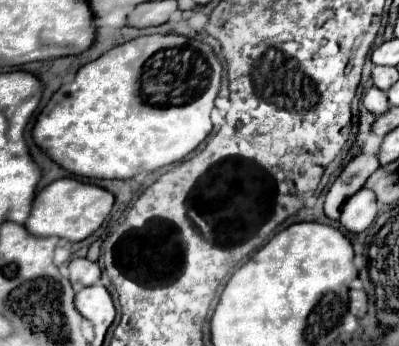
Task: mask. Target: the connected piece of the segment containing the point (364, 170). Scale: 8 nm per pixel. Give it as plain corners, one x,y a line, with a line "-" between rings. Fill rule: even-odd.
358,155
356,159
352,159
346,169
340,173
340,177
334,181
334,185
330,187
326,201
324,201
324,213
328,219
336,221
340,219
340,209
342,205
358,191
362,189
362,185
366,183
366,179
380,167
378,159
374,155

